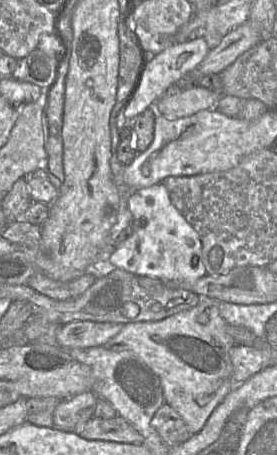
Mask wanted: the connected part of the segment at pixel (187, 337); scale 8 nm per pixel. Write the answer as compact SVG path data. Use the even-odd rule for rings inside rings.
M206 296L195 307L162 320L124 324L121 331L106 343L111 350L133 352L157 376L165 403L181 416L191 435L203 428L217 405L236 386L232 378L233 365L229 354L235 342L227 332L229 324L220 315L219 303L219 300Z

